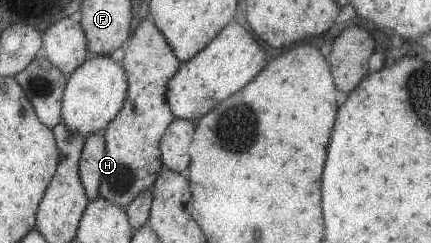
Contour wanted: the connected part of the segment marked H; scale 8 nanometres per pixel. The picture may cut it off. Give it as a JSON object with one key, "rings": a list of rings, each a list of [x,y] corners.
{"rings":[[[144,17],[123,51],[122,67],[128,82],[123,106],[103,132],[84,137],[78,162],[78,175],[88,202],[99,196],[118,207],[125,207],[140,192],[151,188],[163,169],[158,144],[174,119],[165,100],[166,84],[180,65],[161,31]]]}

